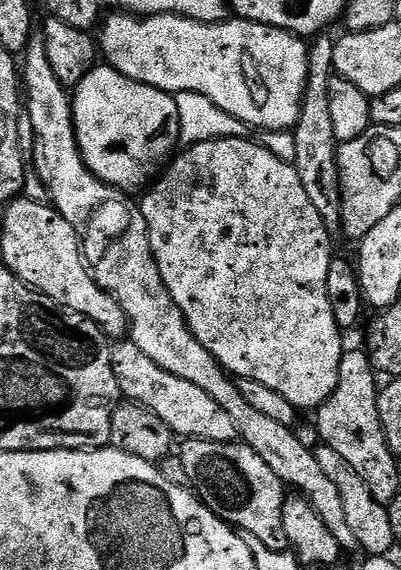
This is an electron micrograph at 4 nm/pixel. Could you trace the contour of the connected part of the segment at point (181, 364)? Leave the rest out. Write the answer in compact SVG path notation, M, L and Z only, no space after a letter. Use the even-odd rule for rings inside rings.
M33 39L22 54L22 89L26 94L26 115L30 119L34 135L34 151L30 155L31 164L32 161L36 164L36 173L44 180L44 185L52 196L51 204L63 215L66 223L74 227L74 231L80 237L82 256L92 276L117 301L122 311L126 311L131 341L149 359L154 359L154 363L158 363L162 371L170 371L170 375L178 375L178 379L186 379L186 383L194 383L194 387L202 387L202 391L206 391L206 395L210 395L210 399L214 399L214 403L218 403L218 407L222 407L222 411L226 411L226 415L234 419L239 440L254 451L258 451L258 455L262 455L262 460L266 462L266 467L270 467L270 471L274 471L274 475L278 475L278 479L284 482L289 490L307 499L314 507L314 511L322 515L322 523L326 523L330 535L334 535L341 550L355 550L357 543L354 539L354 531L350 531L346 523L346 507L342 507L342 495L338 495L338 487L334 487L334 482L322 472L322 466L318 463L315 452L311 448L307 449L292 434L293 430L289 426L261 415L258 411L254 411L254 407L250 407L250 403L246 403L239 384L218 364L214 355L210 355L210 351L202 347L202 343L190 331L178 303L174 303L158 271L158 263L150 247L146 219L142 215L139 204L135 200L131 201L128 198L131 196L125 190L115 189L113 185L99 181L81 159L80 148L76 142L76 128L72 122L72 97L69 90L58 79L58 75L54 75L54 70L50 68L50 59L46 59L43 40Z

